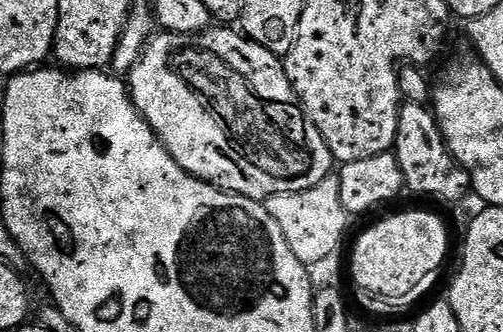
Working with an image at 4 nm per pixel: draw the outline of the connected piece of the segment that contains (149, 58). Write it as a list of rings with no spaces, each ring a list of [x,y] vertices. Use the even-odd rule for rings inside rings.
[[[210,28],[198,34],[161,32],[150,37],[140,60],[127,74],[129,96],[135,108],[157,133],[179,168],[220,190],[264,200],[279,192],[315,188],[319,180],[334,173],[333,153],[305,117],[285,75],[284,61],[236,29],[217,29],[221,30]]]

